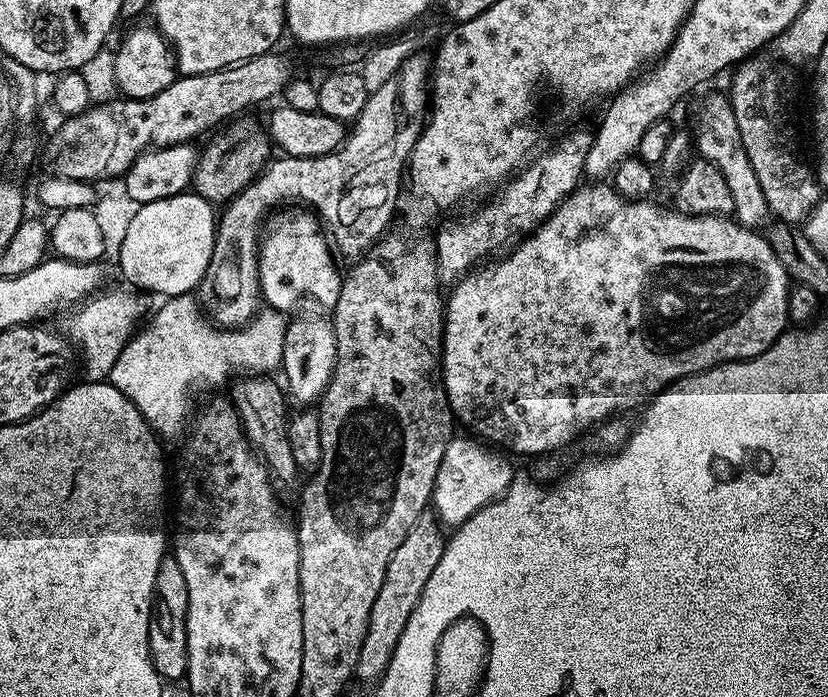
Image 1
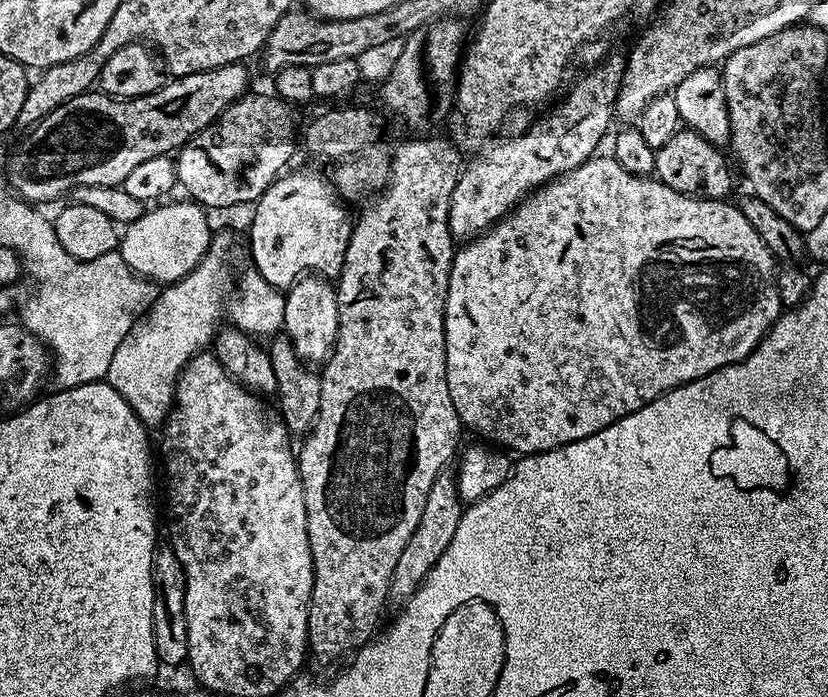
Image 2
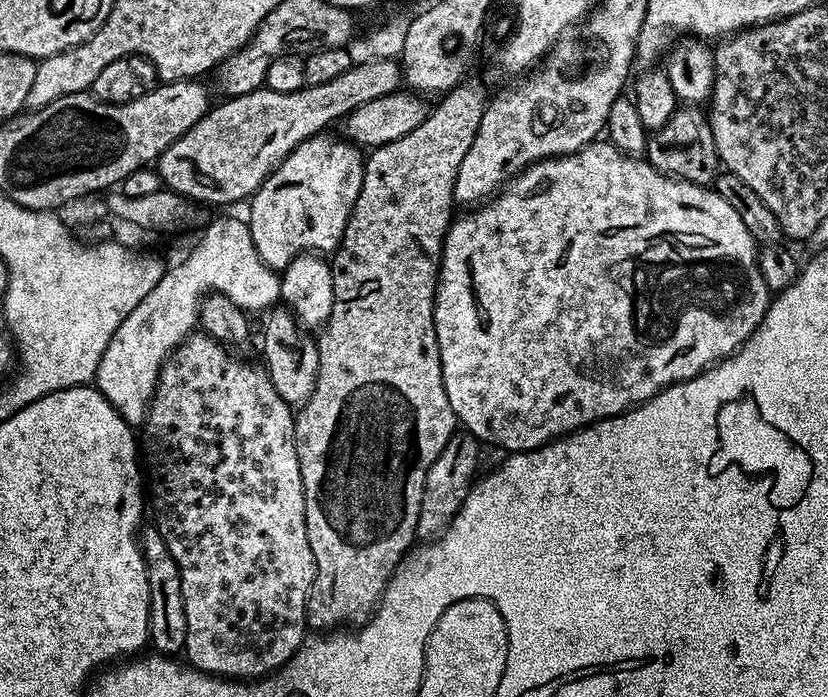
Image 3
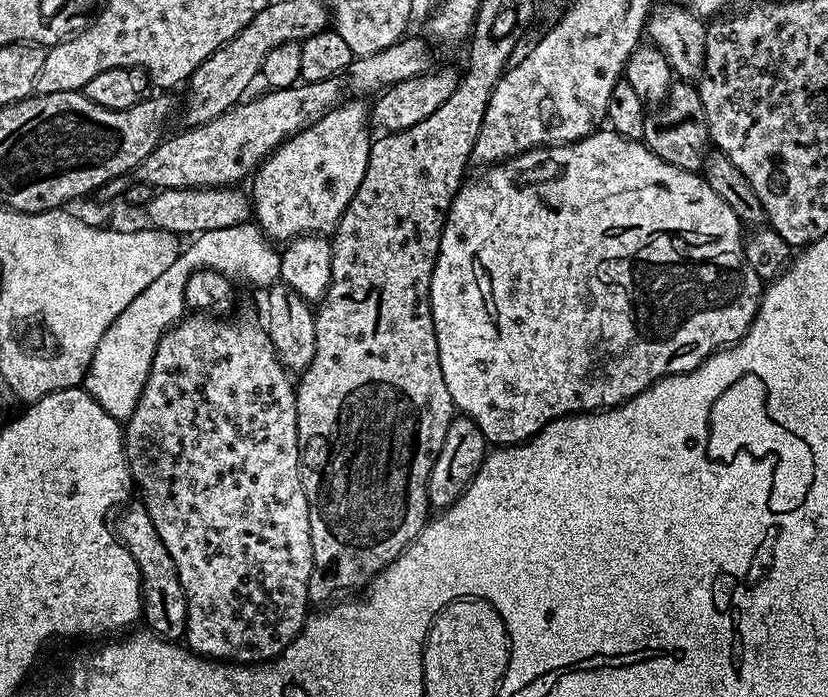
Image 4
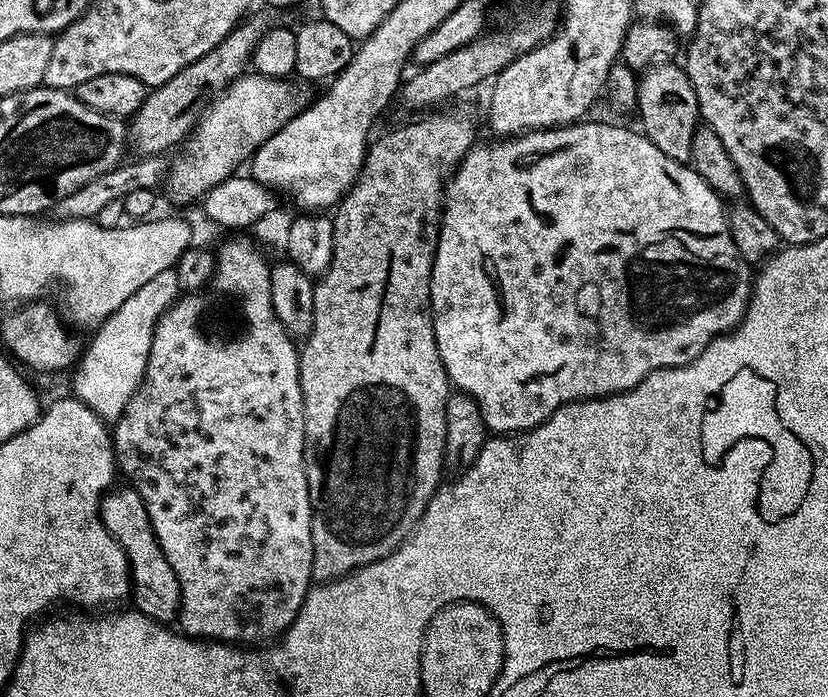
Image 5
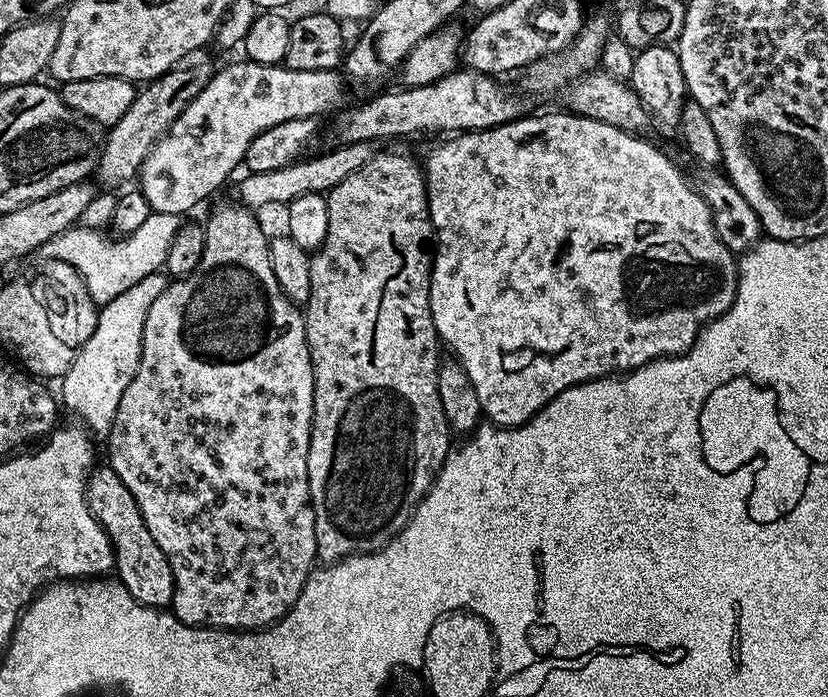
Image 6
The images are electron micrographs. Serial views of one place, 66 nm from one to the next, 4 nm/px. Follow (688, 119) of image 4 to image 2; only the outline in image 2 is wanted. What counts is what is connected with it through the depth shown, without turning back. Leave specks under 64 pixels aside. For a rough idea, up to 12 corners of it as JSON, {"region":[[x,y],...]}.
{"region":[[679,130],[655,149],[655,179],[727,201],[732,172],[717,145]]}

